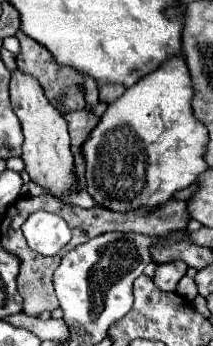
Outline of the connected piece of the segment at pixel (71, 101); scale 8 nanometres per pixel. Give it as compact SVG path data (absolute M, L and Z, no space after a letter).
M24 33L18 35L18 41L20 41L20 53L16 57L16 63L18 63L18 71L22 73L28 73L32 77L38 79L38 83L42 85L44 89L44 95L46 99L64 115L68 111L76 111L76 109L84 109L86 103L84 103L84 81L82 77L70 69L70 67L58 67L52 59L52 55L48 53L48 49L44 49L40 43L36 43L34 39L28 39Z

